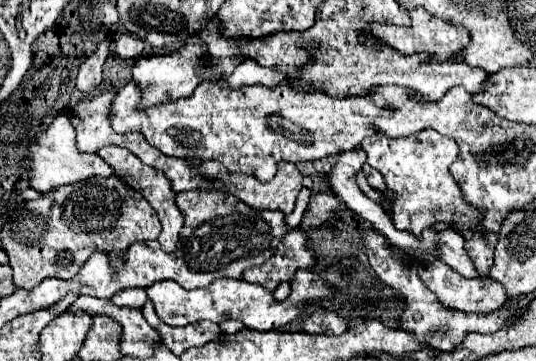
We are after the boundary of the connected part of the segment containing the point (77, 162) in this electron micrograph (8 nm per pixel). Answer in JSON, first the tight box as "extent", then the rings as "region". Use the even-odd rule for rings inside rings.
{"extent":[29,113,115,193],"region":[[[59,113],[53,123],[47,127],[47,131],[37,139],[35,145],[29,147],[29,157],[33,161],[33,175],[31,175],[31,187],[49,193],[61,185],[73,185],[91,177],[111,177],[115,175],[113,167],[105,163],[97,153],[81,153],[75,145],[75,127],[69,119],[69,115]]]}

